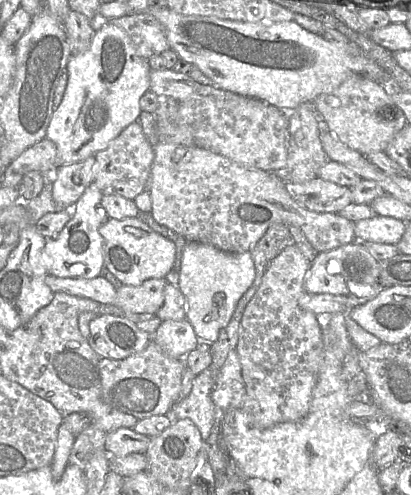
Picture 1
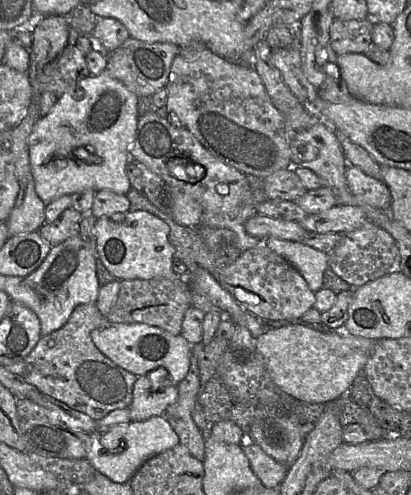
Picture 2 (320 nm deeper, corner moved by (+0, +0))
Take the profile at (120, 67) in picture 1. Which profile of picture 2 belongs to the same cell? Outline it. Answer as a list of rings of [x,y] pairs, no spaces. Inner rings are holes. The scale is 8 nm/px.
[[[107,71],[80,80],[73,95],[63,94],[50,112],[36,122],[28,139],[36,193],[45,205],[62,195],[86,189],[96,192],[110,190],[126,195],[132,187],[126,167],[129,161],[133,161],[130,148],[136,139],[140,116],[139,97]]]

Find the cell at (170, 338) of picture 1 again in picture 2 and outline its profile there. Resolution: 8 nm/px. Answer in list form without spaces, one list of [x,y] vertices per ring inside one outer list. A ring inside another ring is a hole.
[[[159,372],[154,382],[151,382],[147,375],[138,376],[133,387],[132,401],[127,407],[131,422],[163,415],[167,407],[174,404],[177,398],[177,385],[170,383],[163,373]]]

